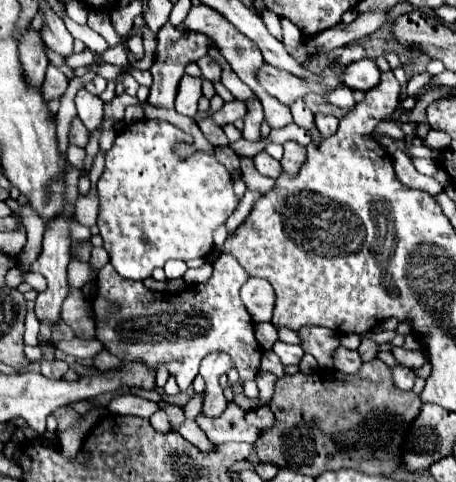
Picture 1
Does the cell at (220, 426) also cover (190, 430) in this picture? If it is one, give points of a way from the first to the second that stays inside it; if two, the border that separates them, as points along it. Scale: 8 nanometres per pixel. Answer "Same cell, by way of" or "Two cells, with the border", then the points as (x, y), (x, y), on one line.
Two cells, with the border (196, 420), (197, 425), (199, 425), (199, 427), (206, 433), (206, 436), (209, 438), (209, 441), (218, 446)

